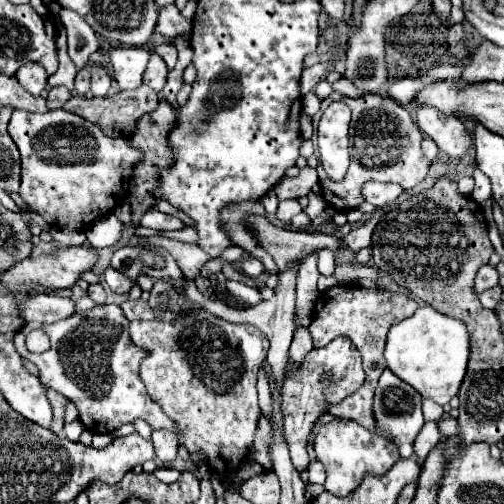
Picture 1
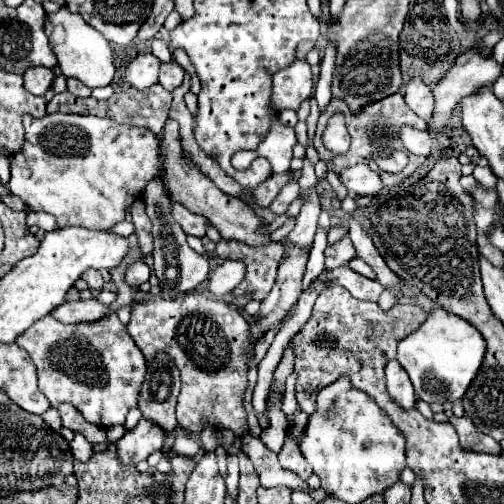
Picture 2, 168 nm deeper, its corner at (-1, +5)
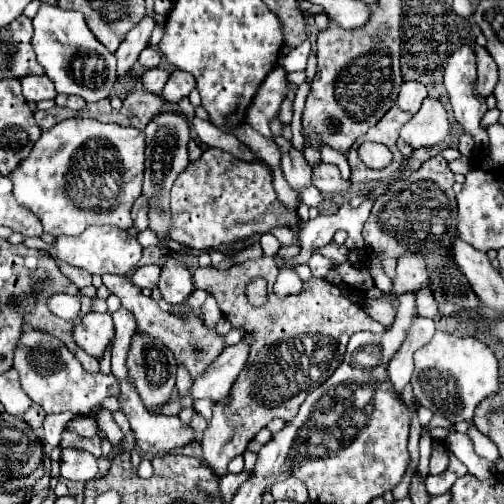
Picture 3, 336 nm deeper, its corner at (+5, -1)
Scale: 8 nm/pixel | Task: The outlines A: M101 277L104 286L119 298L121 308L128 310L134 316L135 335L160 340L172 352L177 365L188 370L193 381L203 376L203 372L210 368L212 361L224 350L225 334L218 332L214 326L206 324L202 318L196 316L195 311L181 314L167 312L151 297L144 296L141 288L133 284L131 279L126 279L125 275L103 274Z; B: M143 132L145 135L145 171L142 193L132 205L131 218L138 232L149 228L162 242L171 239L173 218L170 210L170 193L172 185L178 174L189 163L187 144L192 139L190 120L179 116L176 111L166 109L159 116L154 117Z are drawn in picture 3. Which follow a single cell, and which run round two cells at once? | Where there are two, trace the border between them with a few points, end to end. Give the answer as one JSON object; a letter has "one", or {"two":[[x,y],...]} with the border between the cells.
{"A":"one","B":{"two":[[141,196],[144,196],[147,201],[146,219],[148,227]]}}

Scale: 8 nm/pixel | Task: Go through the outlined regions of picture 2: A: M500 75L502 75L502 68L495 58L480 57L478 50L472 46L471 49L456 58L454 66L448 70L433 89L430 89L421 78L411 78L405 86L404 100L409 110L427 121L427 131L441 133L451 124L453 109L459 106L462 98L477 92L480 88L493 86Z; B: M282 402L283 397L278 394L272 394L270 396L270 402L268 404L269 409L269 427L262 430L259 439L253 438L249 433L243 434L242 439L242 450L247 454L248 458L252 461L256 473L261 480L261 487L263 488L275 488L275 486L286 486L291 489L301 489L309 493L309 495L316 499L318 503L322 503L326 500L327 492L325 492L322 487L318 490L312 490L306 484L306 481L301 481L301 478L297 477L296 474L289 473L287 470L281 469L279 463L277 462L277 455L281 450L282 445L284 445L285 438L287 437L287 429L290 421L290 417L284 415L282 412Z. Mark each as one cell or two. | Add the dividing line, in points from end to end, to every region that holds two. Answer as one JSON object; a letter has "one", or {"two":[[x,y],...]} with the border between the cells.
{"A":{"two":[[431,89],[434,107],[430,117],[426,120]]},"B":{"two":[[258,439],[268,448],[276,455]]}}

